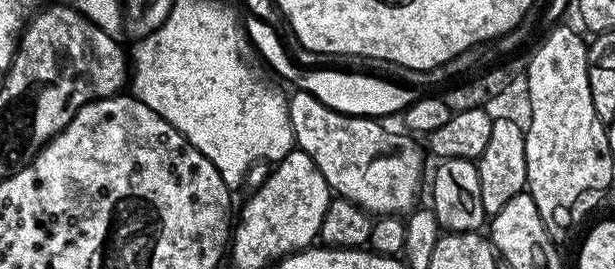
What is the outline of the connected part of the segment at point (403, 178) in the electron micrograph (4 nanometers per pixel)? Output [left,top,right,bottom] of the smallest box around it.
[288,89,422,217]

